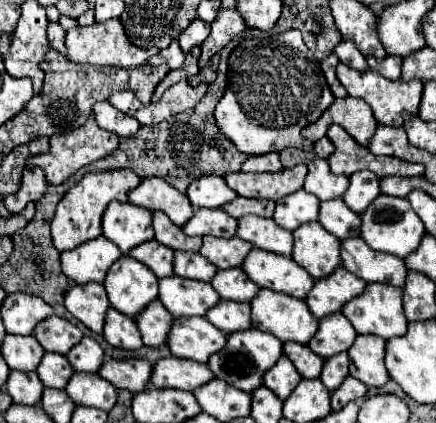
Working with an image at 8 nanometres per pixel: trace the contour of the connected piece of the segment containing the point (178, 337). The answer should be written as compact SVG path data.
M204 316L174 318L166 344L178 358L206 362L214 350L220 350L226 344L226 334L214 328Z

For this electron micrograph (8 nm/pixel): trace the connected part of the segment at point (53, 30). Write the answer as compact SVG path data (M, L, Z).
M48 22L48 42L54 50L58 50L60 54L66 54L66 46L64 46L64 28L58 22Z

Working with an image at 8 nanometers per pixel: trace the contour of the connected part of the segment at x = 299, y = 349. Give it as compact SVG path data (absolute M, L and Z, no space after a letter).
M286 342L284 344L284 356L292 360L296 370L300 372L302 378L318 378L324 366L324 360L318 358L308 346L298 344L298 342Z

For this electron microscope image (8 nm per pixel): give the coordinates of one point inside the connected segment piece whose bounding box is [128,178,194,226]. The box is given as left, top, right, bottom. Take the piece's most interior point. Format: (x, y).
(152, 193)

